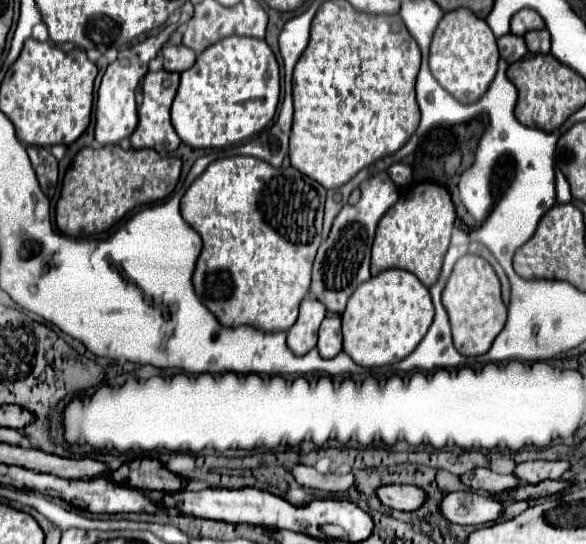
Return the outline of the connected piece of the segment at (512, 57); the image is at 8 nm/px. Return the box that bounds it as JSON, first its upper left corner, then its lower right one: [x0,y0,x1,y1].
[499,35,527,63]

